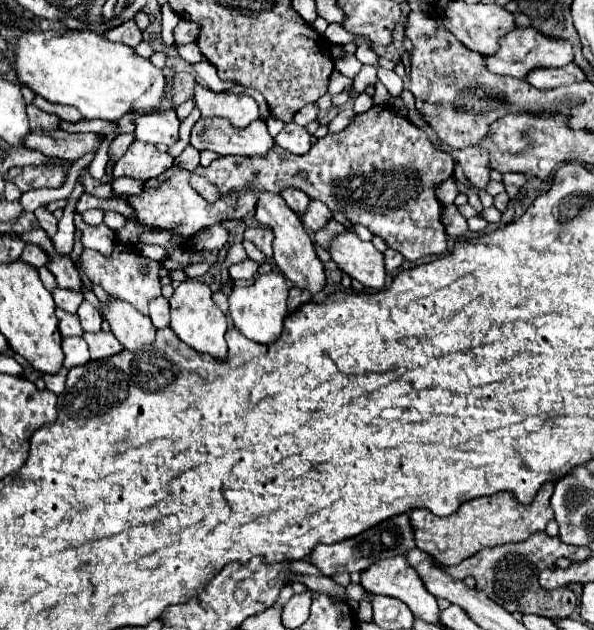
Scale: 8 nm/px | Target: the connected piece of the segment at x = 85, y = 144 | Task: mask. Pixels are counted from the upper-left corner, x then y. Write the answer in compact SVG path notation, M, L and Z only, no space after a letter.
M64 130L52 132L30 132L22 144L30 150L38 150L48 158L60 158L74 162L90 150L98 150L102 138L96 134L68 134Z

